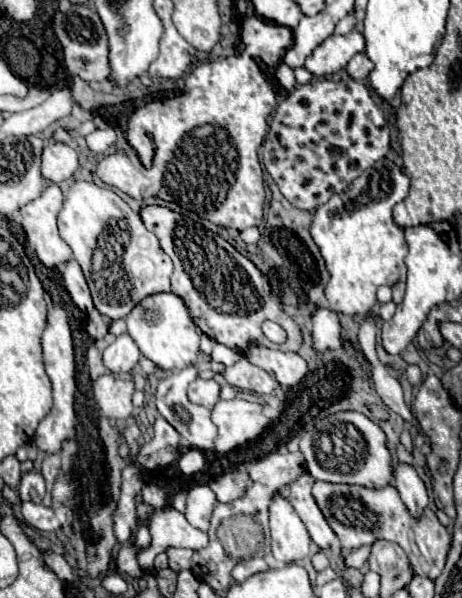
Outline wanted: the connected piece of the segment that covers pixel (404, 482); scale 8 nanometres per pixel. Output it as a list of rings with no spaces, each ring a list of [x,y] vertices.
[[[395,461],[393,475],[395,475],[395,487],[397,487],[403,503],[407,505],[409,513],[417,519],[429,503],[425,483],[419,479],[413,465],[407,465],[401,461]]]

